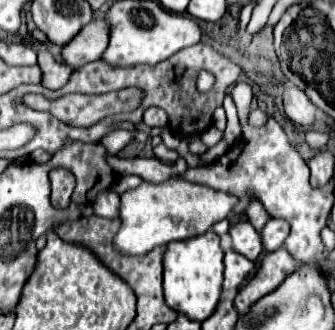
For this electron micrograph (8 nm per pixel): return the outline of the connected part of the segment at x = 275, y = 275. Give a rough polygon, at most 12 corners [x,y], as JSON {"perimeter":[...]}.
{"perimeter":[[285,248],[267,252],[235,298],[237,312],[273,292],[295,268]]}

